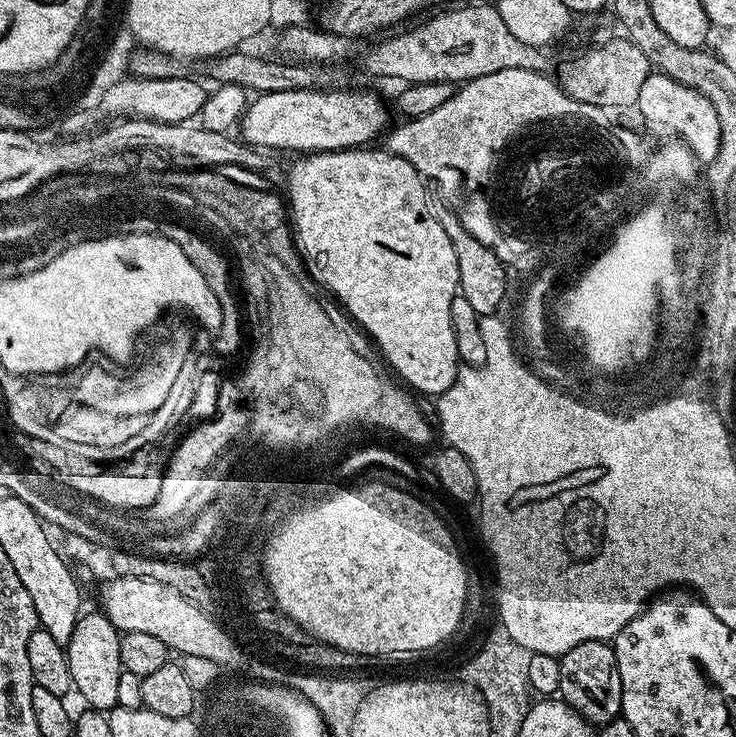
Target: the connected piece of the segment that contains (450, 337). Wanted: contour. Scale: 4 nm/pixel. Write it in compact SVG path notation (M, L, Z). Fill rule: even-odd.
M366 150L313 152L297 159L300 161L288 172L288 196L286 195L287 203L290 205L290 224L294 229L294 240L302 253L302 260L304 254L304 260L308 263L309 274L318 283L325 284L337 296L335 299L342 305L343 311L367 335L368 332L372 335L373 341L371 340L371 343L378 349L389 369L413 393L425 392L426 395L432 396L431 398L438 398L443 392L450 390L456 373L461 367L458 358L458 346L454 342L454 326L450 326L450 302L454 302L460 286L458 282L458 258L454 258L454 246L450 246L450 238L446 234L446 230L442 230L439 215L435 211L432 213L432 204L428 201L427 186L429 187L429 185L426 183L425 177L420 175L413 164L406 162L406 158L394 156L387 150L381 150L381 152L364 151Z

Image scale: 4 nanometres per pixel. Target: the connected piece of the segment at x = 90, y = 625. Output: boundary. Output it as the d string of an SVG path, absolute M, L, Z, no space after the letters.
M85 611L76 620L74 633L64 646L64 655L70 666L73 687L86 697L91 709L108 712L117 706L118 683L124 671L120 656L122 634L105 614L95 611Z

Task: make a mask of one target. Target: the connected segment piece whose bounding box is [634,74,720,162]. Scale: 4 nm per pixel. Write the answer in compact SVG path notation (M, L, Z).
M651 74L642 84L638 93L635 111L640 111L652 124L661 124L669 133L680 136L686 146L693 151L701 162L715 160L720 149L720 127L718 114L714 106L700 92L690 86L682 86L682 82L674 82L674 78Z

